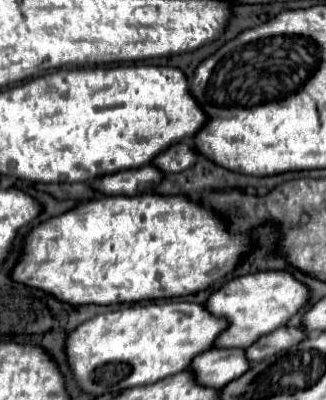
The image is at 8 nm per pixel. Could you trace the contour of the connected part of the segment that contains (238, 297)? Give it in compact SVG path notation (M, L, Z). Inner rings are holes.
M265 270L229 280L205 302L207 310L211 310L217 316L229 318L229 328L217 338L215 346L249 348L261 336L267 336L277 328L285 326L295 314L299 314L301 308L309 304L309 298L309 286L301 284L289 270Z

